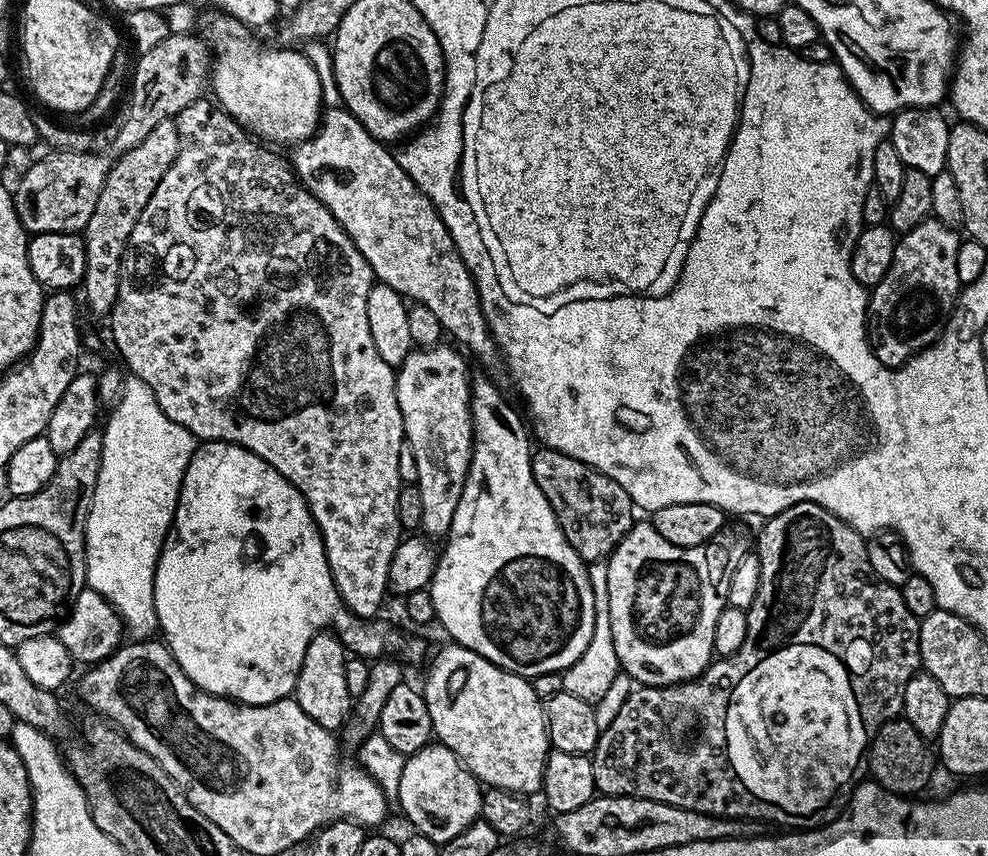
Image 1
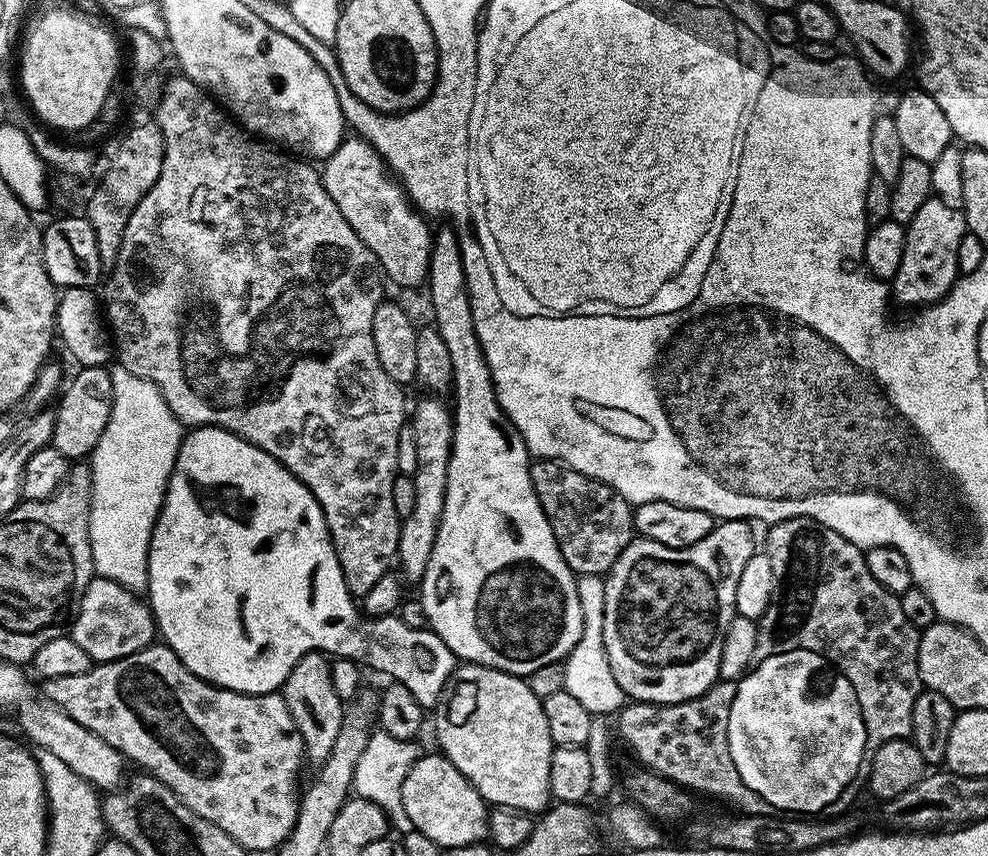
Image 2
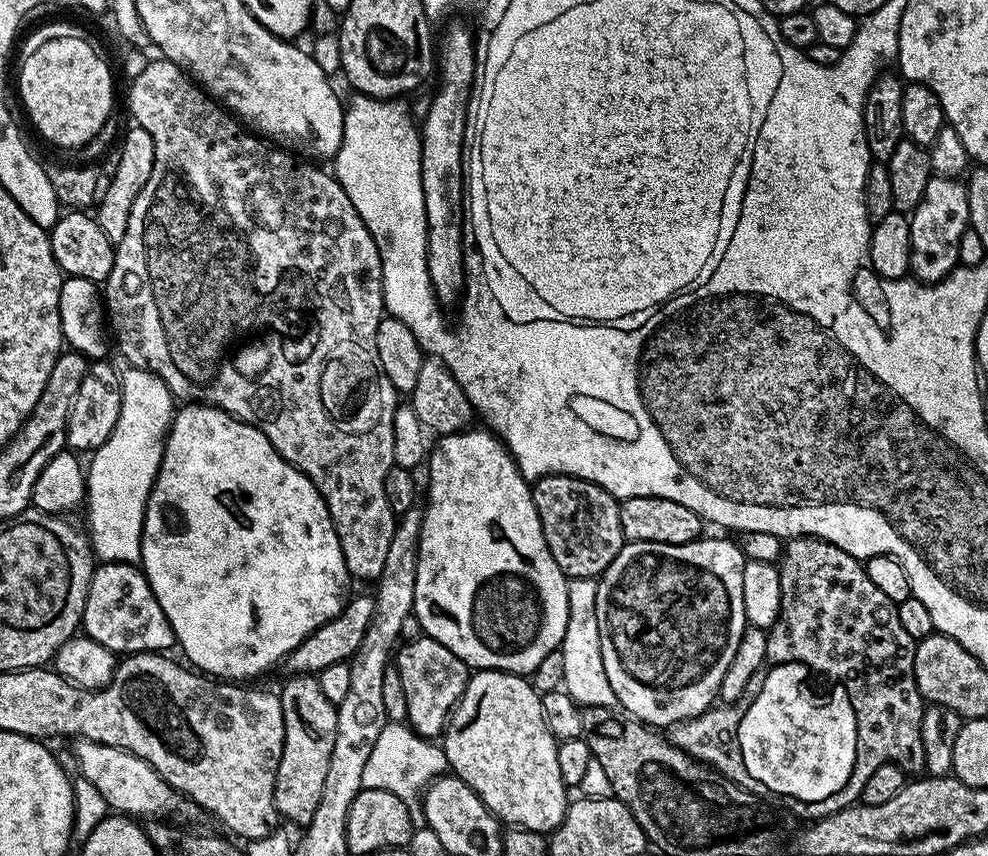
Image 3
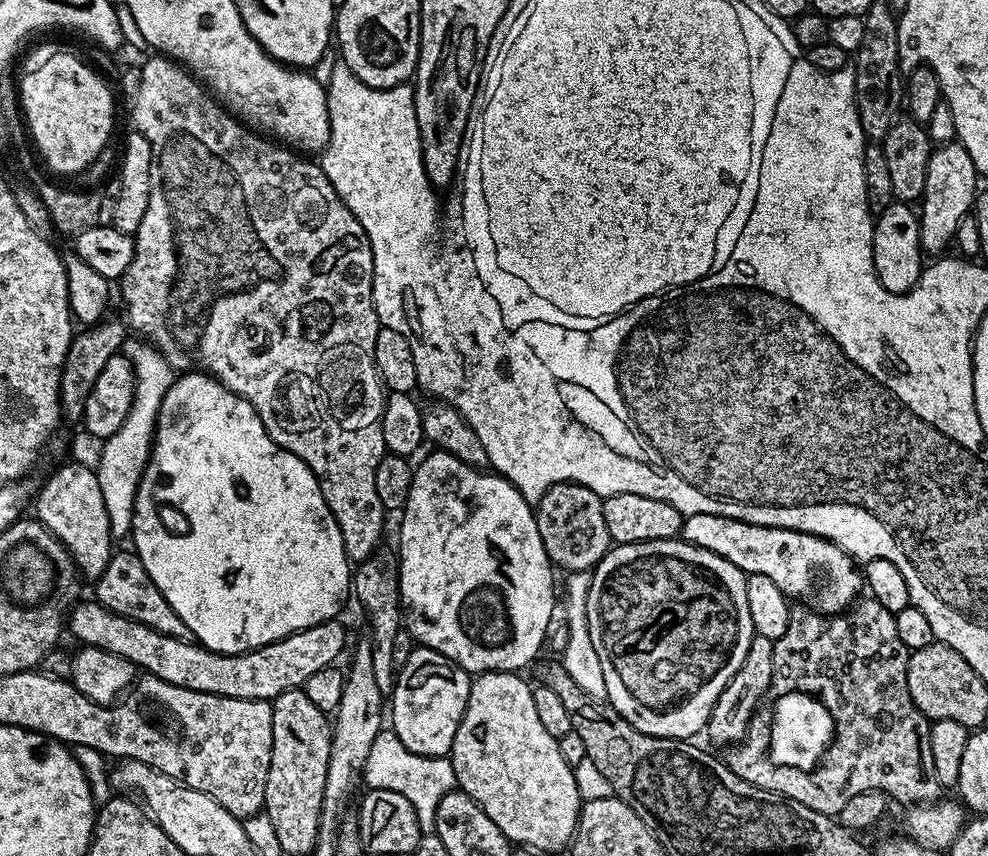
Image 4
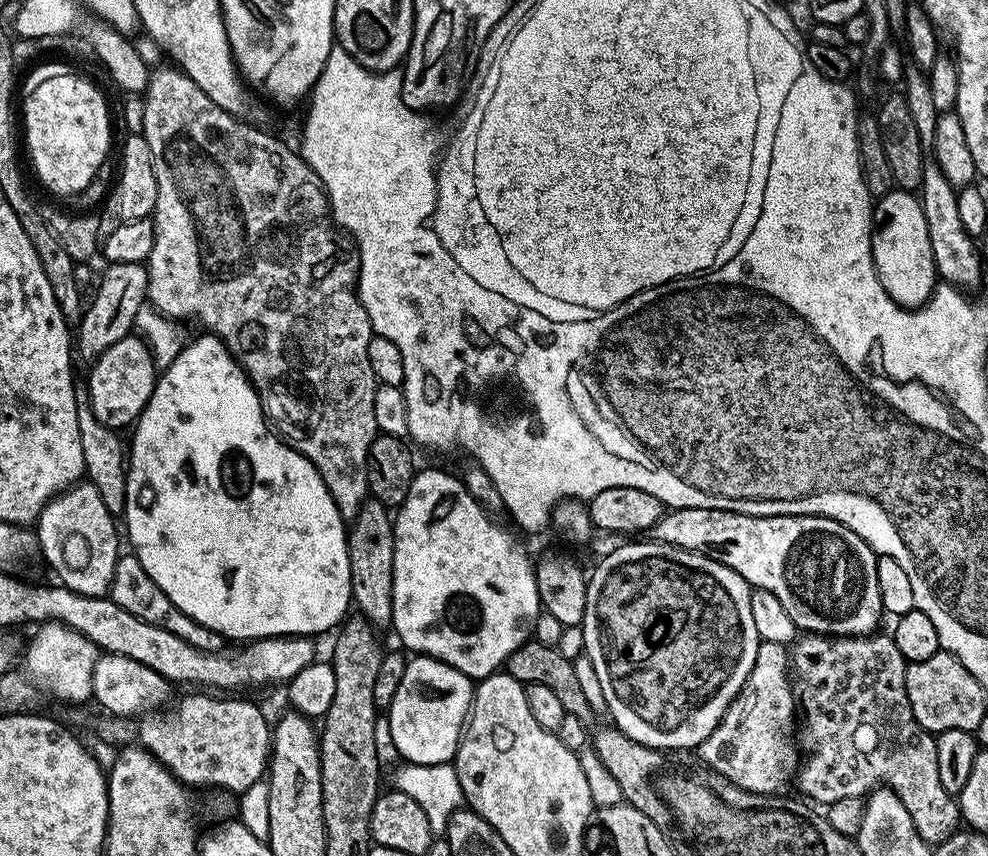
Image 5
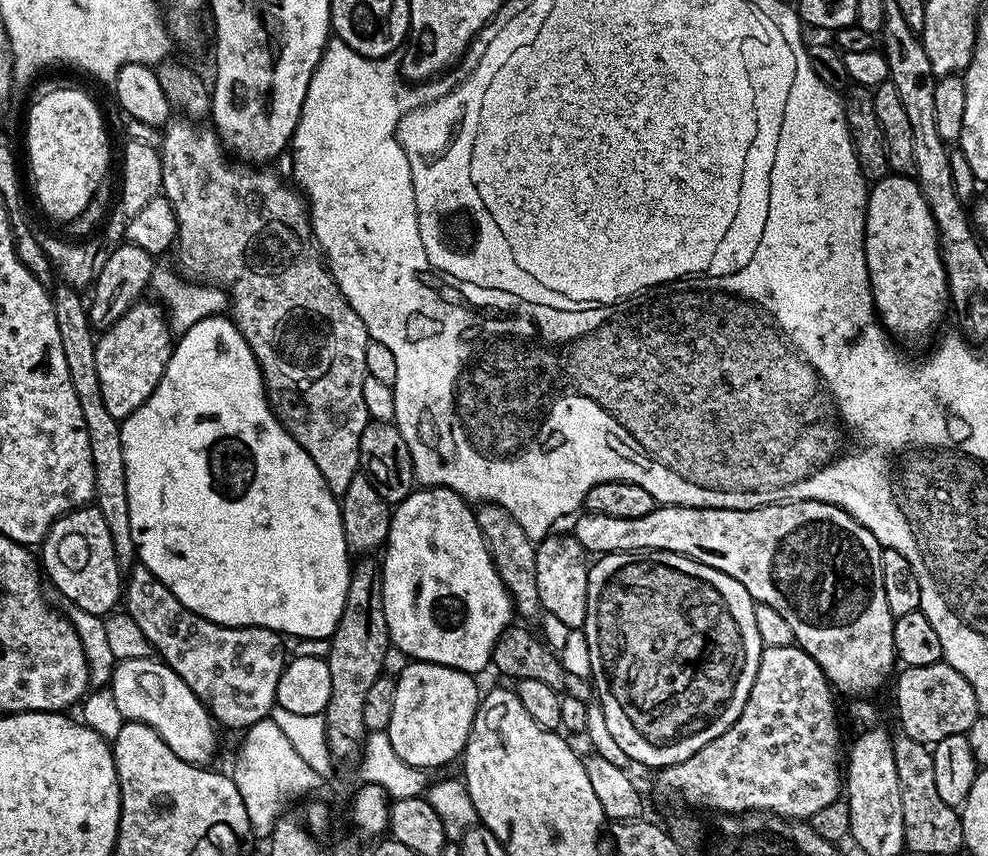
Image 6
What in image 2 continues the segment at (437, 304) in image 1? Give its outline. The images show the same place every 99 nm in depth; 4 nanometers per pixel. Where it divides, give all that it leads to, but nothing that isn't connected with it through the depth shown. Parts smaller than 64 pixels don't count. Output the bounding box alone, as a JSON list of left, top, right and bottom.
[322,134,433,288]

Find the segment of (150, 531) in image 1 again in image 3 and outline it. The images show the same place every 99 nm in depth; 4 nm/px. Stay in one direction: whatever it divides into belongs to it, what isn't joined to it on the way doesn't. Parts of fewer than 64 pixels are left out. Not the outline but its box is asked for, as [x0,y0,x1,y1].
[86,362,174,564]

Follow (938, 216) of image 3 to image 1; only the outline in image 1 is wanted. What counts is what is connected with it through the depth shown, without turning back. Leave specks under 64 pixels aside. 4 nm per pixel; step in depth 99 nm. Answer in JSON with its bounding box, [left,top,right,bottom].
[868,218,962,368]

